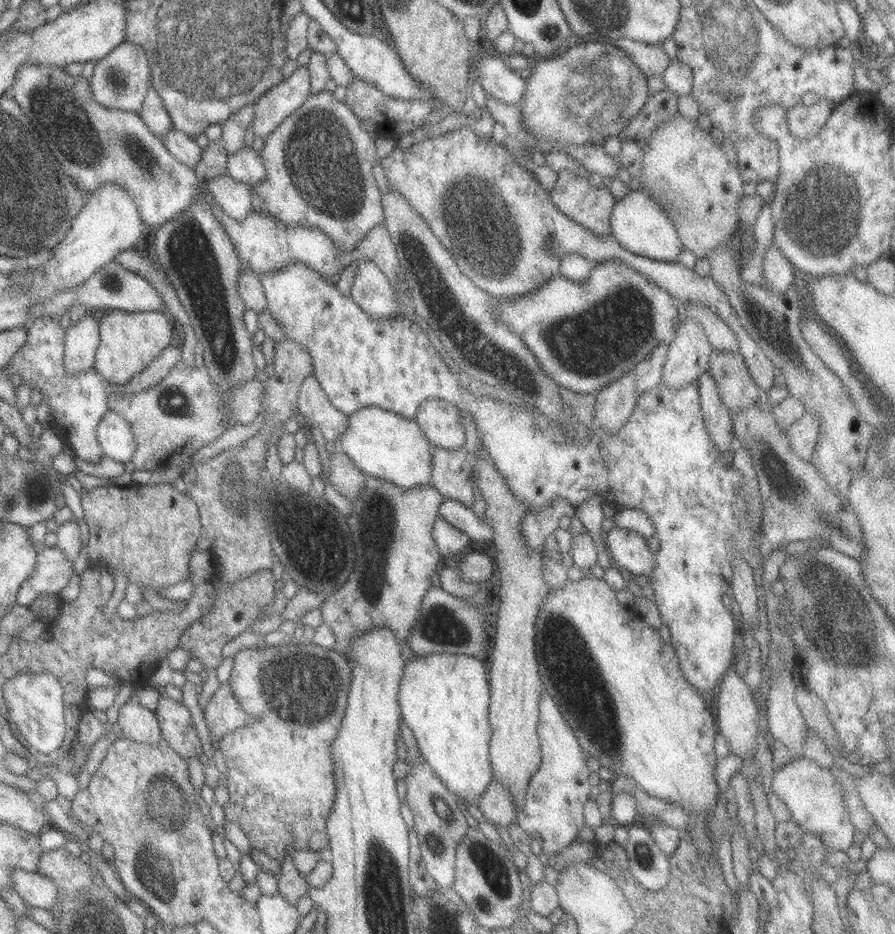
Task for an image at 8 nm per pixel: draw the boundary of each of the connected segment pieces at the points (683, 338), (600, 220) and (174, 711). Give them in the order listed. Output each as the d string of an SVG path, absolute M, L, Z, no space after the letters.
M690 318L680 321L680 324L676 325L673 338L666 346L660 384L671 391L677 391L677 389L687 387L692 382L695 383L697 377L707 370L710 351L710 344L698 324Z
M566 170L557 172L555 186L548 193L553 206L573 222L580 224L590 233L596 235L608 235L610 232L610 214L617 199L611 196L609 190L603 186L597 188L591 186L583 176L571 174Z
M160 695L154 713L160 728L160 738L176 752L177 756L183 760L193 757L198 759L202 747L191 724L189 711L183 703Z

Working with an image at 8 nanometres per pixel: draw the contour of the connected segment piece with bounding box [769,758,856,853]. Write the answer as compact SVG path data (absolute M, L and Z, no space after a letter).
M797 758L772 771L769 791L789 811L791 820L805 833L814 834L830 851L844 852L853 844L856 830L849 822L842 799L842 787L829 768L817 766L807 759Z

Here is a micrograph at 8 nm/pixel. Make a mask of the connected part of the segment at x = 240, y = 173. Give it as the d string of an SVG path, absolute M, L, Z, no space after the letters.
M244 145L237 152L226 155L226 174L253 186L263 180L264 168L259 155Z

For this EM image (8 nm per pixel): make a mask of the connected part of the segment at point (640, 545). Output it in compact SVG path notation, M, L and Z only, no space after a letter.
M611 528L604 532L605 548L613 566L624 568L646 580L654 567L654 554L647 547L645 538L621 528Z

